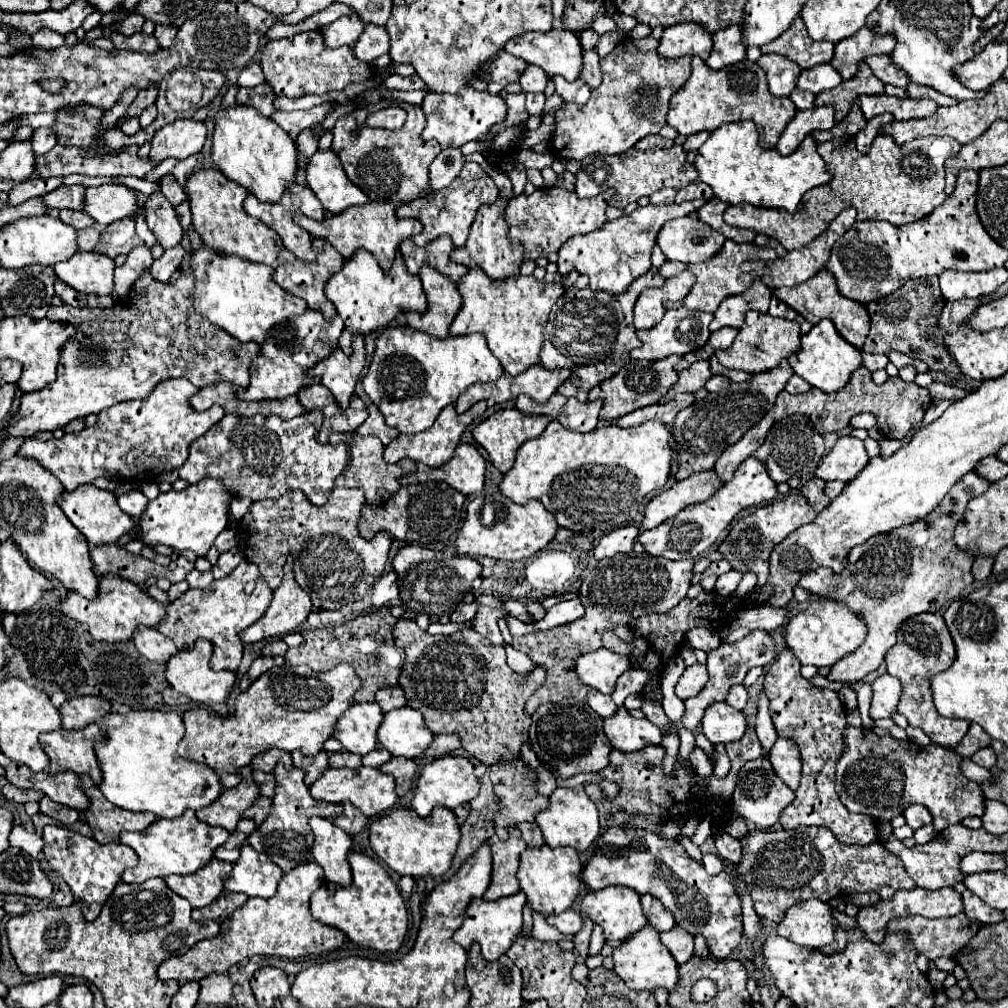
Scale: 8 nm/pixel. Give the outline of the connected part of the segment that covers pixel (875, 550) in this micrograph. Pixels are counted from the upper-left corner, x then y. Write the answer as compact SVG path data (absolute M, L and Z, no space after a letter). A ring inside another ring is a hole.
M970 471L958 481L958 485L950 489L938 509L934 509L924 519L912 525L896 527L888 533L870 537L870 541L862 545L856 545L850 551L848 565L840 575L832 571L828 573L820 567L806 573L798 581L798 587L808 591L812 597L836 599L846 603L850 609L856 609L856 613L860 613L868 625L866 641L846 659L836 661L830 667L826 679L840 683L862 681L884 661L886 651L896 643L896 631L906 619L926 611L938 613L974 581L974 557L958 549L954 543L954 527L962 519L968 501L982 495L988 487L988 479L980 477L976 471Z

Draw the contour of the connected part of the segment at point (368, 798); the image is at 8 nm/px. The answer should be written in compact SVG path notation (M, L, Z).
M328 767L318 781L314 781L314 785L310 787L310 795L314 799L324 799L328 803L344 803L350 801L352 805L356 805L366 817L374 817L378 813L384 813L388 809L392 809L392 805L396 803L396 789L394 789L394 777L378 771L376 767L358 767L358 769L332 769Z

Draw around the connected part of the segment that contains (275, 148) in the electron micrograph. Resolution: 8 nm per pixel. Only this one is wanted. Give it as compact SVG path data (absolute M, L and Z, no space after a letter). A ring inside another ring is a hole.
M248 105L218 107L214 115L212 133L212 159L216 167L234 183L248 189L262 201L278 201L284 185L296 177L296 143L278 127L270 117L260 115L258 109Z

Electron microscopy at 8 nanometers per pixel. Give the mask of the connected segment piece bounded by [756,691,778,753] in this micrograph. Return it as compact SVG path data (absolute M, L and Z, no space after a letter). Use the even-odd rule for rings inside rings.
M760 691L760 697L758 697L756 735L758 735L758 741L762 743L762 747L766 749L766 753L770 751L770 747L772 747L774 741L778 739L776 729L774 729L774 725L772 725L772 719L770 719L770 715L768 715L768 697L766 697L764 691Z

